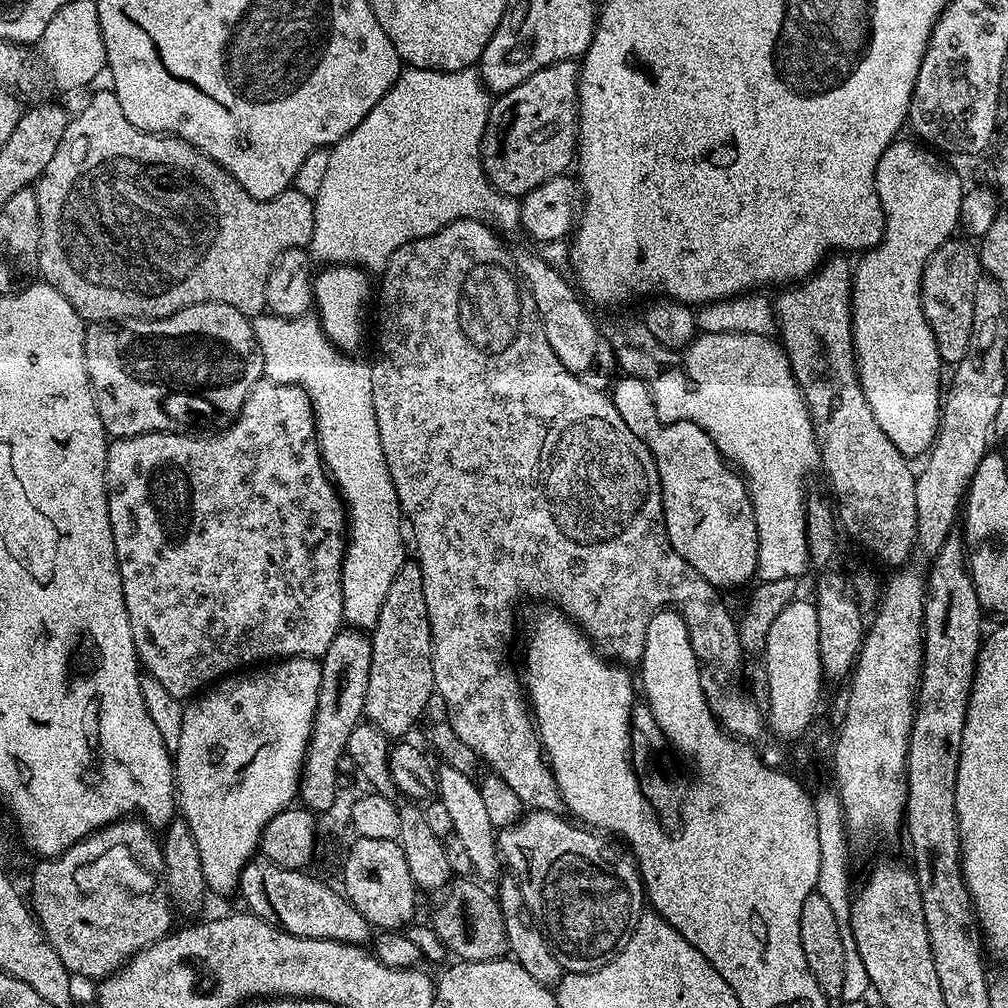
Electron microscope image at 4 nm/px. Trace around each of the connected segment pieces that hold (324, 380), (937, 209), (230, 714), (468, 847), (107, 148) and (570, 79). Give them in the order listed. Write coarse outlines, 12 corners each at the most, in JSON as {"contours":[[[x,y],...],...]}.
{"contours":[[[315,315],[252,320],[264,376],[312,402],[346,505],[344,620],[406,559],[372,369]],[[915,139],[878,158],[884,237],[852,278],[852,341],[874,422],[931,449],[942,361],[927,260],[966,184]],[[319,659],[184,704],[178,812],[224,896],[297,799]],[[453,766],[435,769],[439,807],[484,882],[502,872],[496,829],[480,785]],[[92,92],[34,185],[85,322],[252,318],[313,197]],[[577,61],[492,100],[486,178],[522,198],[578,143]]]}

